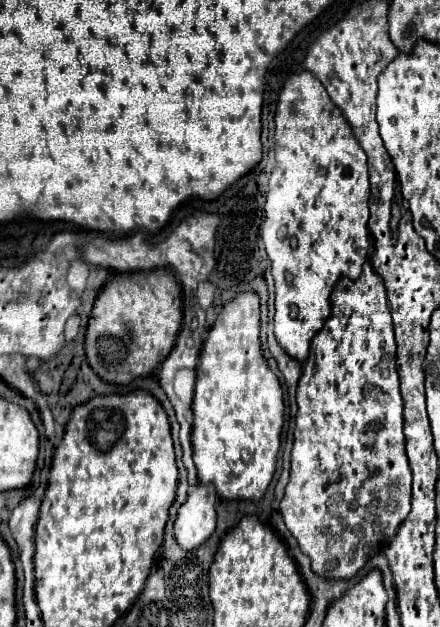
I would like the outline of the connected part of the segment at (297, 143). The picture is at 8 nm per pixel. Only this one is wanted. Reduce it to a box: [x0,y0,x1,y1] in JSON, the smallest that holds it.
[262,72,370,362]

